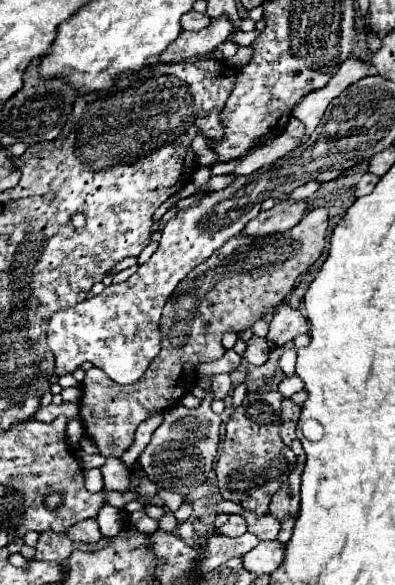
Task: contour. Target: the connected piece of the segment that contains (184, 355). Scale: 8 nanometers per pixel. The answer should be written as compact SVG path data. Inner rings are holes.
M315 208L311 210L297 226L283 234L271 234L271 236L237 236L229 240L213 258L205 260L201 266L193 268L177 286L177 290L169 296L169 302L165 304L161 326L163 326L163 342L159 356L149 364L149 370L133 384L119 386L111 382L103 370L91 368L85 372L85 378L81 382L83 396L79 402L79 414L83 428L87 436L97 444L99 452L103 456L121 456L131 444L135 428L155 410L165 410L181 400L181 396L195 386L195 370L193 364L197 362L211 362L221 358L223 346L221 336L225 332L241 332L245 328L251 328L257 318L261 318L269 308L275 308L293 288L299 274L303 274L319 256L325 246L327 236L327 210Z

